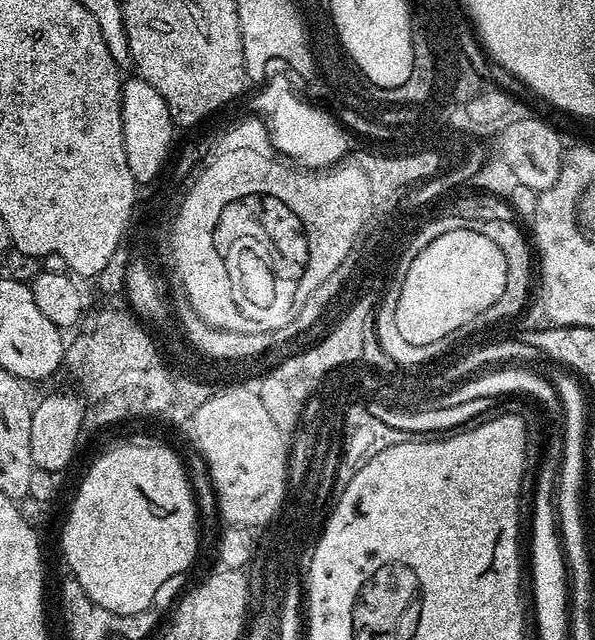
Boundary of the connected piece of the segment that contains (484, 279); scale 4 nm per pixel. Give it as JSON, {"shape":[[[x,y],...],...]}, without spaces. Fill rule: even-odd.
{"shape":[[[470,229],[452,230],[448,234],[440,234],[436,236],[434,242],[429,242],[420,254],[416,255],[415,260],[408,268],[408,272],[402,280],[402,289],[399,294],[399,301],[396,302],[396,327],[399,331],[399,337],[406,343],[412,343],[416,346],[424,346],[426,343],[438,344],[442,342],[445,336],[450,336],[453,332],[461,330],[465,324],[470,324],[473,320],[477,321],[484,310],[488,310],[488,306],[492,306],[492,302],[496,302],[496,298],[500,298],[500,294],[504,294],[504,282],[506,281],[506,267],[504,266],[504,254],[500,254],[500,249],[489,240],[484,238],[483,233],[474,233]]]}

